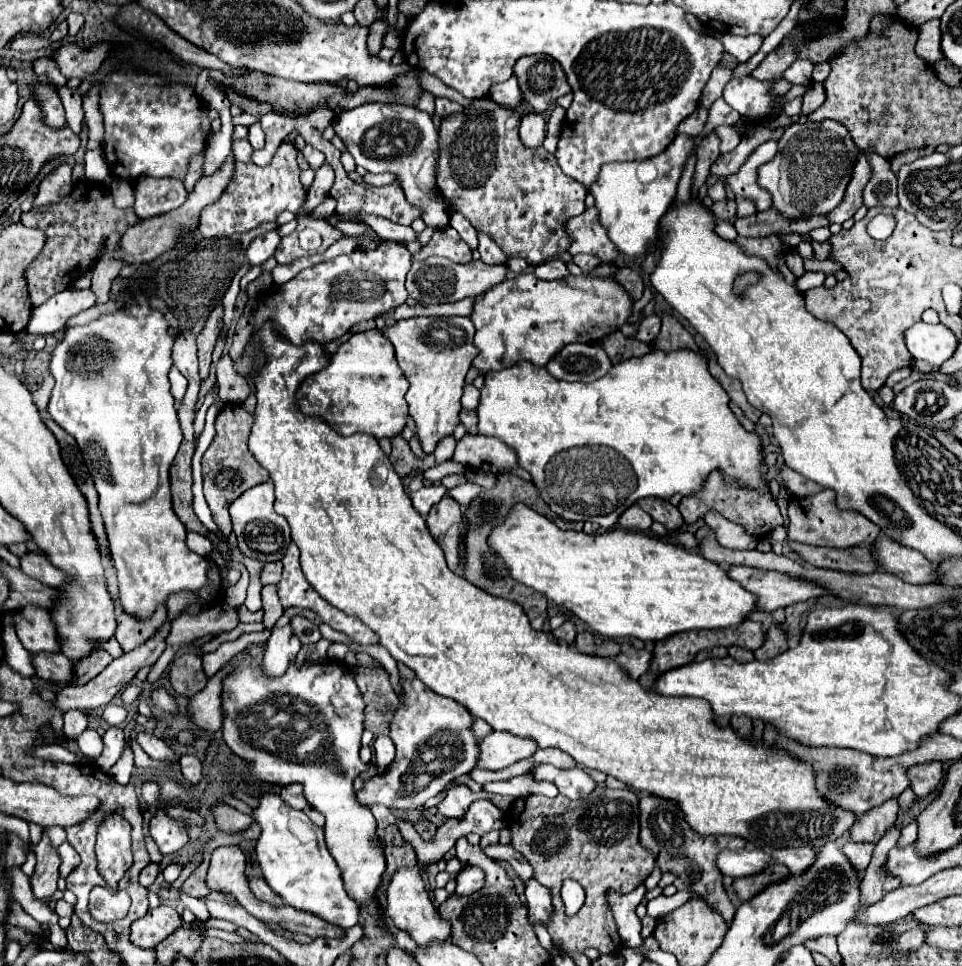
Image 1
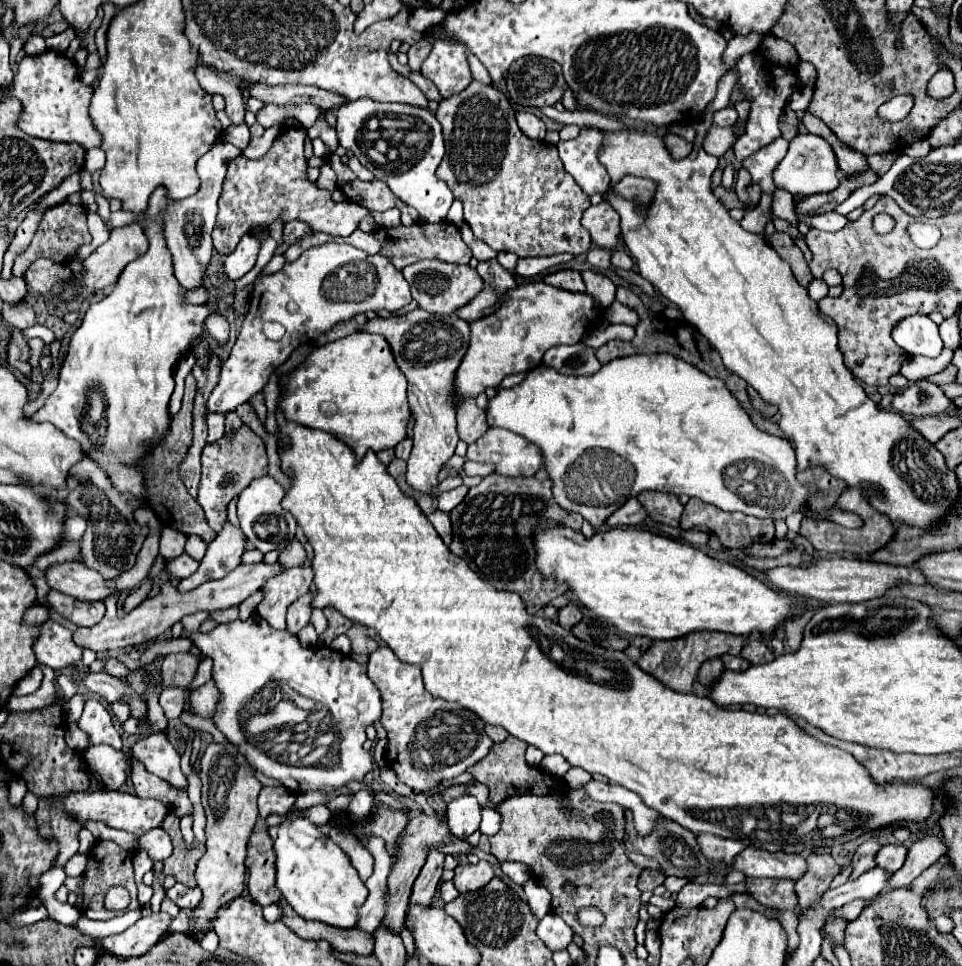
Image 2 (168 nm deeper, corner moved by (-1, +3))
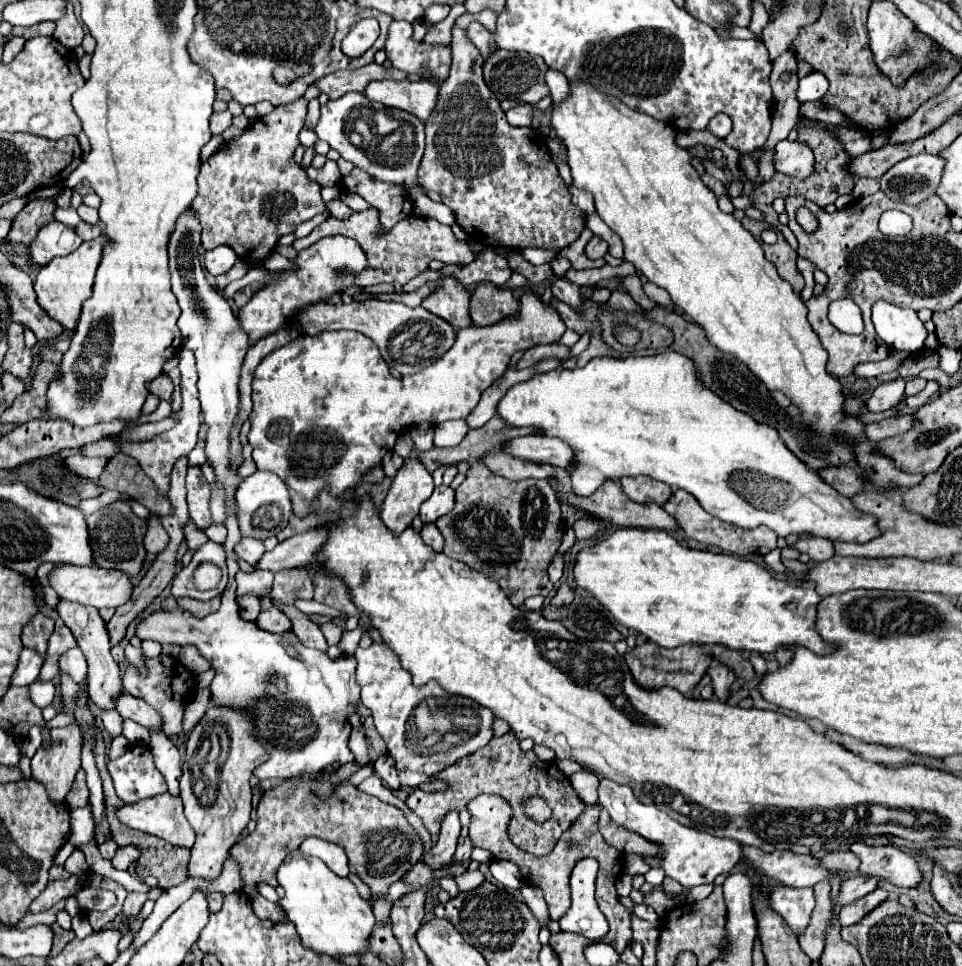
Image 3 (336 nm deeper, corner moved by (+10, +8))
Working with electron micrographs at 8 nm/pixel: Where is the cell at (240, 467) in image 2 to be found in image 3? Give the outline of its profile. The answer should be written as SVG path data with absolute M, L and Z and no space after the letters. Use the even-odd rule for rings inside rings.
M189 469L189 473L187 473L187 505L189 505L191 521L199 529L205 529L213 523L211 511L209 511L209 499L211 499L211 487L205 479L201 479L201 469Z

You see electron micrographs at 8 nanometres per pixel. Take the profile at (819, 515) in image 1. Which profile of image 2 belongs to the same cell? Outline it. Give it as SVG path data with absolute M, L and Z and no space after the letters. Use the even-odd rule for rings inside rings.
M846 488L840 498L836 500L834 508L844 510L844 512L854 512L864 520L864 526L860 528L844 528L836 522L830 520L822 520L822 518L814 518L814 516L806 516L806 520L802 520L800 526L800 536L806 538L816 550L824 550L824 552L850 552L850 554L872 554L874 550L882 548L894 534L894 526L890 524L890 520L886 520L886 516L882 516L880 512L874 512L874 508L870 508L870 504L866 504L866 500L862 500L862 494L856 488Z

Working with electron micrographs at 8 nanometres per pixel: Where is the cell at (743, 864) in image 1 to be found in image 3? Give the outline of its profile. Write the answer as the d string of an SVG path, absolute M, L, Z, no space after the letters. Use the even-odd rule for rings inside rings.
M743 847L743 857L763 875L775 879L787 887L813 887L819 881L829 881L831 871L825 869L815 855L795 855L791 851L775 851L773 855L763 855L763 851L755 851L753 847Z

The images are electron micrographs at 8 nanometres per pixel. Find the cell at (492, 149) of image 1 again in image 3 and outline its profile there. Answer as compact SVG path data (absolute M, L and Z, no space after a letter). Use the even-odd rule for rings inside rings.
M453 25L451 39L451 73L441 83L441 95L435 111L425 121L425 155L419 165L419 183L425 189L439 193L441 201L455 213L457 225L463 227L471 239L489 247L507 249L555 249L569 247L585 227L585 213L571 203L565 181L559 177L551 161L545 135L531 127L513 127L507 123L503 109L495 95L483 81L483 55L467 37L467 31Z

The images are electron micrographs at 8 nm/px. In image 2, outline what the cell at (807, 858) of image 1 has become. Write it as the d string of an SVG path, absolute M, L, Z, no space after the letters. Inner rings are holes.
M810 854L808 856L808 870L796 880L796 894L798 904L802 910L810 908L832 882L832 876L840 872L840 866L828 854Z

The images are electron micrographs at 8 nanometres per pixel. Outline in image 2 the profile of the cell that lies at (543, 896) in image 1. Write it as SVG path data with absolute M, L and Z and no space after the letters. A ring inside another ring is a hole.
M502 862L502 872L516 884L520 882L528 882L532 878L530 868L522 862Z

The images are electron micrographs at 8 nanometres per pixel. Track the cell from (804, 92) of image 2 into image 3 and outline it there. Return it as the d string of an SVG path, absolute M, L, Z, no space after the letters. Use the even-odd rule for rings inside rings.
M813 71L805 77L799 79L799 89L797 89L797 97L801 103L805 101L817 101L821 99L829 89L829 83L827 83L827 77L819 71Z

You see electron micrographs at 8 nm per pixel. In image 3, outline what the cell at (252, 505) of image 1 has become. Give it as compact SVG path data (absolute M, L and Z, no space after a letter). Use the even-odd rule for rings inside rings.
M255 471L253 475L245 477L239 491L237 491L237 503L239 503L239 529L243 535L255 535L257 539L267 539L281 531L289 517L291 517L291 501L289 491L285 483L271 471Z

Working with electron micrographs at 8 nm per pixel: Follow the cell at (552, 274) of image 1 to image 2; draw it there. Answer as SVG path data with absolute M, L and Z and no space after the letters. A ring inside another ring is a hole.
M572 268L546 274L546 276L544 276L544 282L546 282L546 284L552 284L552 286L556 286L556 288L570 290L570 292L584 292L584 282L582 282L582 278L580 278L580 272L578 272L578 270L572 270Z

